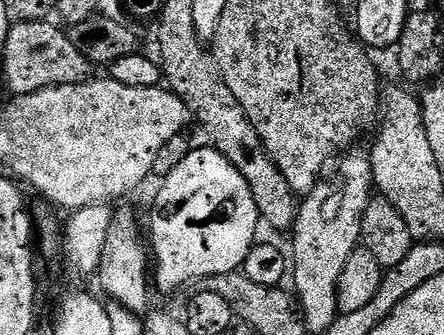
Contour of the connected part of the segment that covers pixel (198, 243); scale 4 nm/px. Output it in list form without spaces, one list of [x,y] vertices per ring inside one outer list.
[[[191,149],[190,154],[184,156],[184,161],[167,178],[161,179],[159,186],[162,187],[150,210],[148,236],[154,240],[153,261],[158,261],[158,271],[153,271],[152,278],[155,283],[158,281],[159,288],[166,294],[189,282],[201,283],[207,278],[241,271],[245,267],[248,252],[256,244],[257,238],[254,237],[258,234],[260,217],[248,181],[240,172],[236,172],[236,168],[232,168],[232,164],[219,150],[205,149]]]

